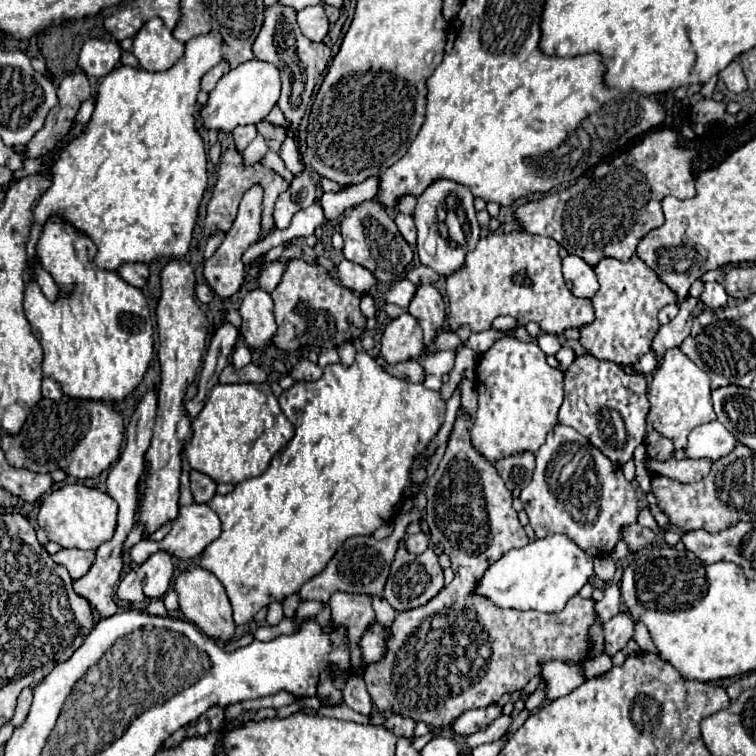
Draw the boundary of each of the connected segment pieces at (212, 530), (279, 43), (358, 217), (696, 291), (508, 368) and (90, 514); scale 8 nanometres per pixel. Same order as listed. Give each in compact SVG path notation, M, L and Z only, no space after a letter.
M189 504L183 506L179 510L179 516L173 520L173 528L171 532L161 540L161 542L151 542L151 540L141 540L139 544L135 544L129 552L129 562L135 566L141 566L153 552L157 550L167 550L169 554L181 558L181 560L189 560L189 558L199 558L203 554L203 550L221 536L221 520L219 516L211 510L209 504Z
M275 4L275 6L267 8L267 12L265 12L263 28L253 42L253 54L255 54L255 58L259 58L263 62L277 64L277 68L281 70L283 88L281 88L281 98L279 98L277 106L281 108L281 112L289 124L287 128L293 130L293 134L297 134L301 120L309 110L315 82L327 68L327 62L331 60L331 50L323 42L315 44L301 34L301 30L295 22L293 8L281 8L279 4Z
M367 200L367 202L361 202L359 206L349 208L341 218L341 236L345 240L345 246L343 246L345 258L365 266L381 282L397 280L407 266L405 256L409 256L409 262L413 258L411 246L403 240L393 218L377 200Z
M701 280L693 282L693 286L689 290L689 298L679 306L679 314L669 324L659 328L659 332L657 332L657 336L653 338L653 344L651 344L651 350L655 352L657 360L663 358L665 350L677 348L689 336L689 330L691 330L691 324L693 324L693 316L697 314L701 288L703 288Z
M513 338L499 340L497 344L493 344L493 348L481 354L475 382L479 394L479 408L471 428L473 448L489 464L495 464L501 458L523 454L525 450L537 452L539 446L545 442L547 432L557 426L557 412L563 404L563 374L545 362L545 354L541 352L541 348L537 348L537 344L533 342L519 342Z
M65 484L41 502L37 522L43 530L47 530L49 540L57 542L63 548L95 550L99 544L109 542L115 534L117 502L97 488L87 488L83 484Z

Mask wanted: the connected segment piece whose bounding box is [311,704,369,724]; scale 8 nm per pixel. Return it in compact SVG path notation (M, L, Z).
M341 704L341 706L335 706L335 708L325 708L321 706L319 710L313 710L311 714L319 714L319 716L333 716L333 718L341 718L341 720L353 720L353 722L359 722L359 724L367 724L369 718L363 716L363 714L357 714L353 712L349 706Z

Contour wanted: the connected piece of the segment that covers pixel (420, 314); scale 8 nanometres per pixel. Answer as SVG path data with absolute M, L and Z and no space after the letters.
M431 284L417 288L407 310L419 320L425 334L425 344L429 344L435 338L437 330L445 326L445 302L439 290Z

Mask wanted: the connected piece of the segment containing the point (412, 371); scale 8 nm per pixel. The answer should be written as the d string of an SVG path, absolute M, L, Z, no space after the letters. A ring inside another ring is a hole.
M377 354L375 360L391 376L411 380L411 382L423 382L423 368L421 368L421 364L417 360L405 360L405 362L397 362L397 364L387 364L381 354Z

